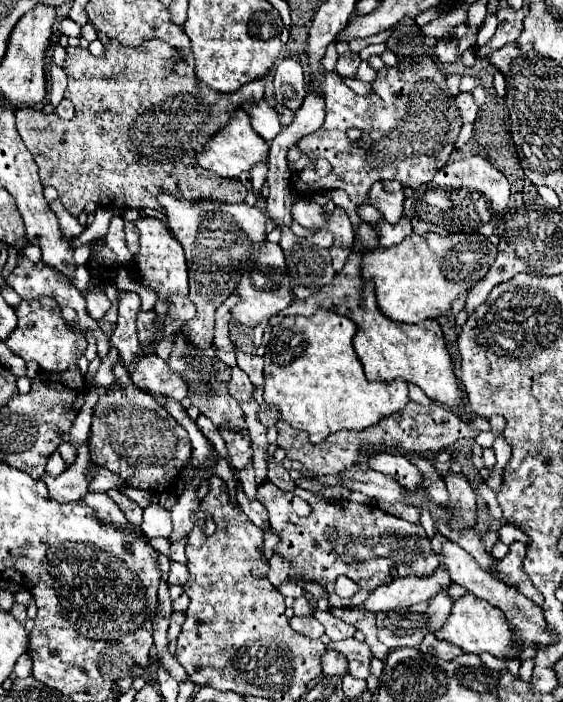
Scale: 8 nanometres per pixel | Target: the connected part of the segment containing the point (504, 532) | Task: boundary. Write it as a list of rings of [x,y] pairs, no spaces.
[[[502,525],[500,531],[498,531],[498,535],[500,535],[500,541],[506,543],[506,545],[512,545],[512,543],[516,543],[516,541],[520,541],[520,543],[524,543],[524,545],[530,543],[530,539],[528,539],[518,527],[514,527],[514,525]]]

